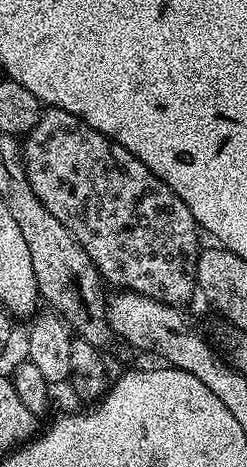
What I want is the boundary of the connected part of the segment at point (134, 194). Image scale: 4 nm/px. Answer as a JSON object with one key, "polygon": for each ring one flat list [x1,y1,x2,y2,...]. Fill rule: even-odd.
{"polygon":[[45,107,40,113,40,121,28,131,27,136,23,137,22,155,24,169,30,178,30,186,34,186,34,194,38,194,42,206,46,206,46,210,50,210,50,214,54,214,54,218,58,218,58,222,62,222,62,226,66,226,66,230,70,230,70,234,74,234,76,241,84,247,86,254,90,254,94,266,109,285,117,284,115,287,125,292,136,292,140,296,154,298,163,304,177,306,187,305,187,300,192,295,194,297,197,295,196,259,199,258,202,248,201,233,198,231,196,219,190,214,186,202,182,202,182,198,178,198,178,194,174,194,170,190,170,186,166,186,166,182,158,179,141,160,134,158,134,154,130,154,130,150,126,150,120,144,115,144,111,138,103,136,98,130,91,128,85,120,78,119,74,114,61,108]]}

